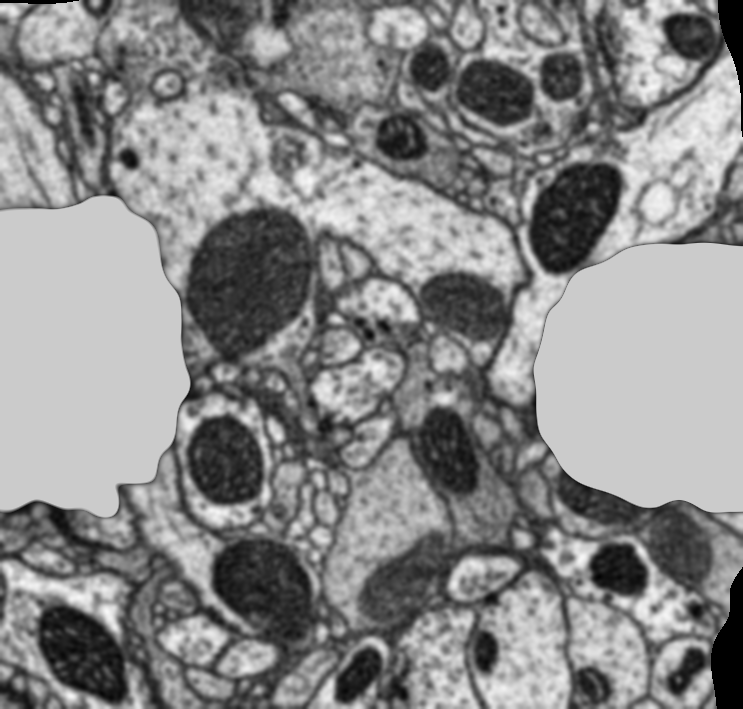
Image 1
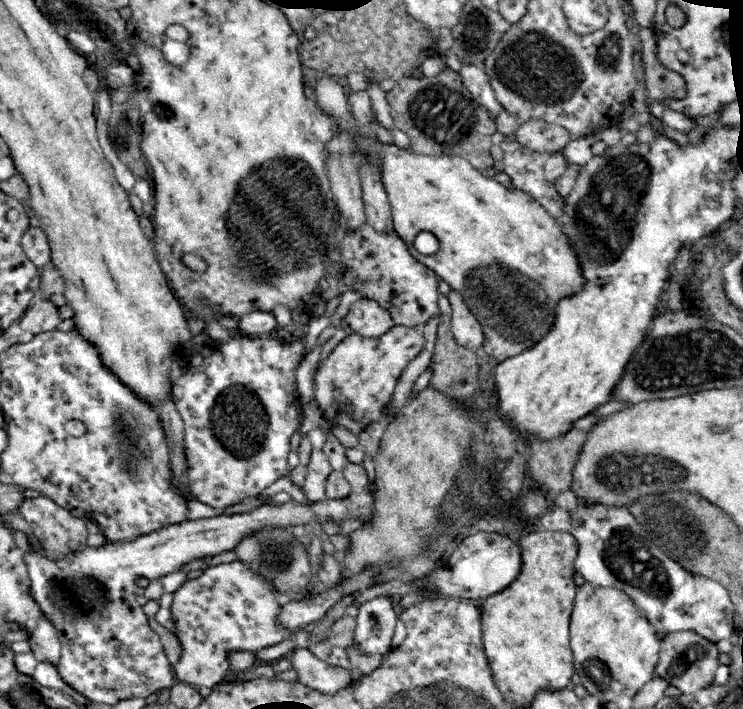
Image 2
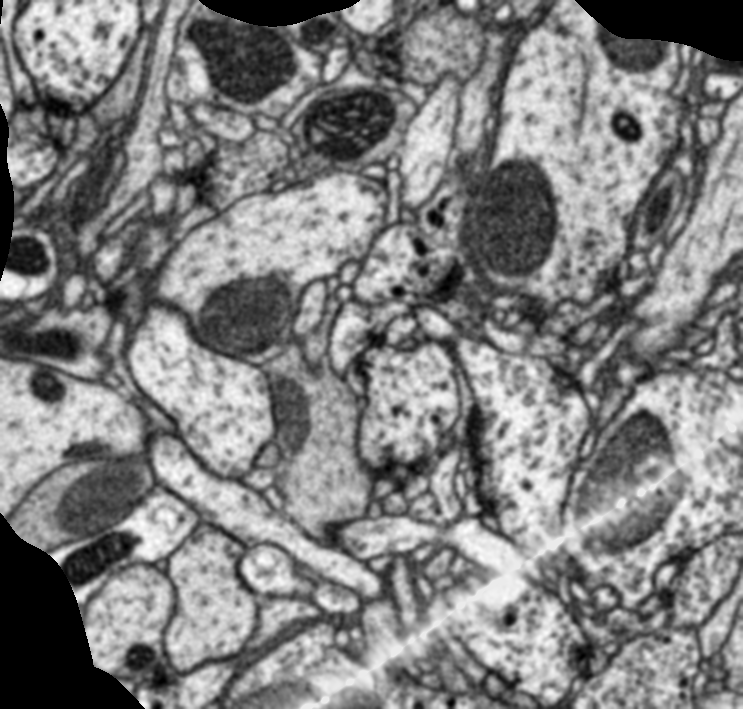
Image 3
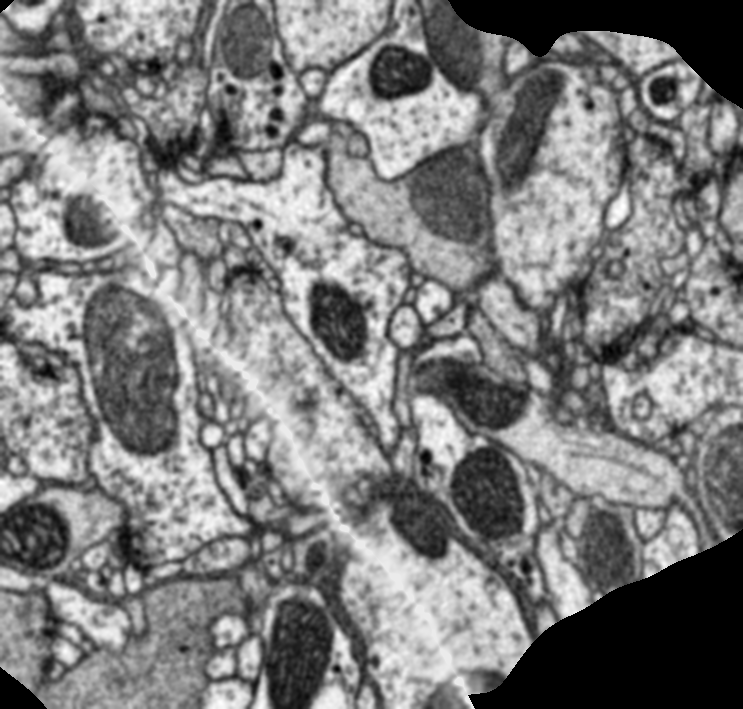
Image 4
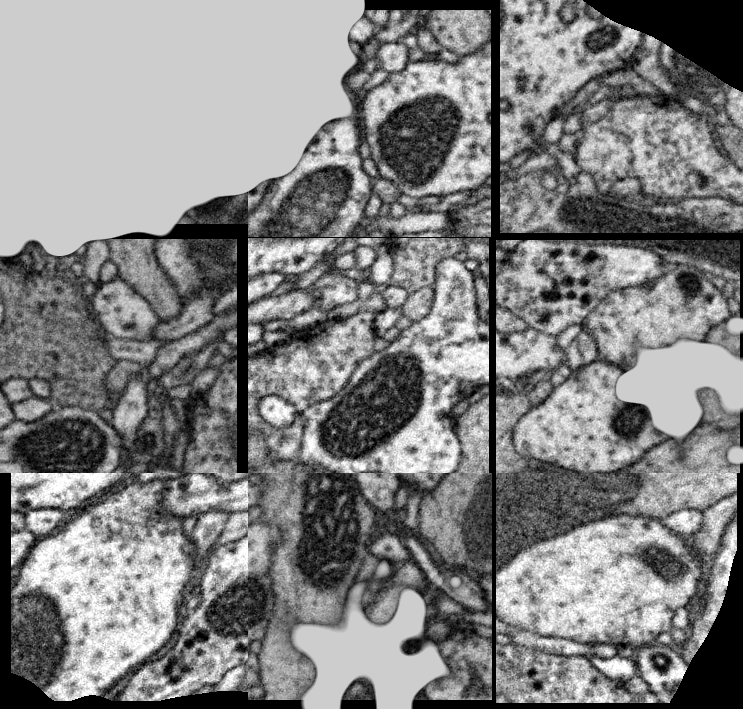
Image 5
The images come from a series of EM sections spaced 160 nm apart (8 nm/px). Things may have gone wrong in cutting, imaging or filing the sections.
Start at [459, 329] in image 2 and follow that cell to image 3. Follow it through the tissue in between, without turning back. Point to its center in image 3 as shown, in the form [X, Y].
[313, 301]

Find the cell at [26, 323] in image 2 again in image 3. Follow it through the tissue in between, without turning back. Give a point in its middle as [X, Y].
[725, 353]

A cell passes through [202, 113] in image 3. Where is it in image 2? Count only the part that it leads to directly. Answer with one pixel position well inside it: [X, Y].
[542, 136]

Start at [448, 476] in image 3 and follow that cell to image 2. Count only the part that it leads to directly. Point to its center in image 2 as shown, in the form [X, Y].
[319, 468]

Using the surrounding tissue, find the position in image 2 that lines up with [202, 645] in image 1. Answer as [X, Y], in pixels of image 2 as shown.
[210, 614]

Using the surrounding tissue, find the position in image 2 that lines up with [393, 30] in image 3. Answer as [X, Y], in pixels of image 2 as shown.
[408, 15]

